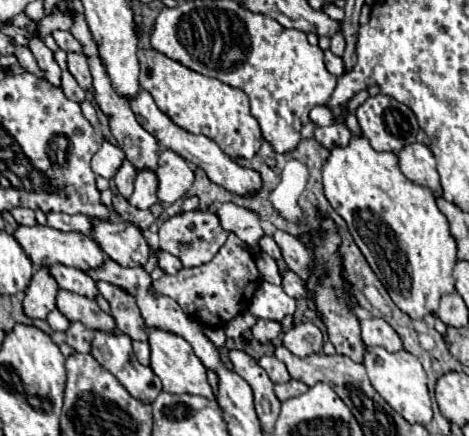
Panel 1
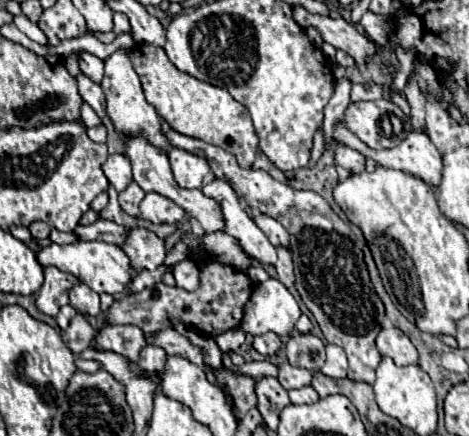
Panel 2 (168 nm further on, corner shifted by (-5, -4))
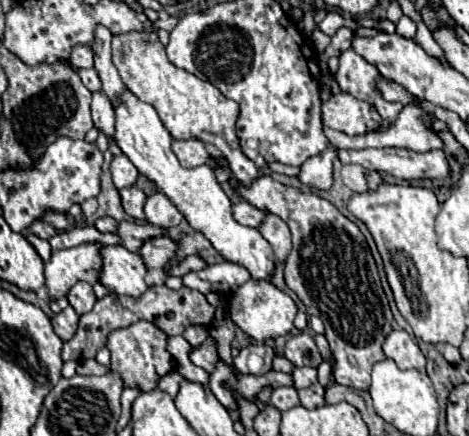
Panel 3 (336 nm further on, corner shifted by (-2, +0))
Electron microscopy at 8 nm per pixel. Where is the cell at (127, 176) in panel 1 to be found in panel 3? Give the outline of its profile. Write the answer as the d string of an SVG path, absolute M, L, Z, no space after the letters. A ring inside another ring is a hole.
M127 187L127 189L121 189L121 201L123 201L123 207L125 207L125 213L129 217L135 217L139 221L145 221L145 213L143 213L143 205L147 201L147 195L137 189L137 187Z

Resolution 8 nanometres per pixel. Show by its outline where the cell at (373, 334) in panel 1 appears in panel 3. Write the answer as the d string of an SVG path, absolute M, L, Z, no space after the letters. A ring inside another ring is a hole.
M393 329L391 335L383 343L383 351L389 359L397 363L399 369L425 369L425 357L411 335L403 329Z

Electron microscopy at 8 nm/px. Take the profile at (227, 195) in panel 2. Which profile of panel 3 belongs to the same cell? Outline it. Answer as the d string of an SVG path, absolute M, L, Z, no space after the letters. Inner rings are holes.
M131 91L123 93L123 103L115 109L115 117L117 117L115 143L119 145L119 149L129 157L129 161L139 169L141 175L145 175L151 183L157 185L161 193L167 195L167 199L189 221L189 225L195 231L203 233L217 249L217 253L223 255L223 259L245 267L251 273L251 279L255 281L271 279L275 271L275 255L271 245L263 239L263 235L257 229L235 223L231 215L231 201L217 183L211 167L209 165L201 165L195 169L181 167L179 159L171 151L173 137L163 127L157 111L151 105L139 101Z

